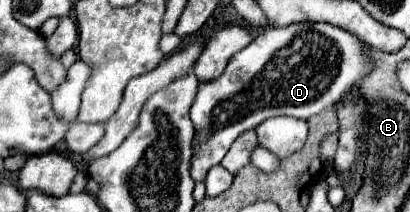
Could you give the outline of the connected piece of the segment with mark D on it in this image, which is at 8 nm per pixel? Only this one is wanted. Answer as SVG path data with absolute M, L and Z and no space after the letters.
M296 22L290 26L266 28L228 62L220 78L200 84L198 88L190 112L194 122L194 156L190 160L190 174L194 182L202 182L208 170L222 162L224 154L242 132L256 128L272 116L308 120L322 110L336 106L342 94L370 70L372 60L358 38L338 26L326 22Z

